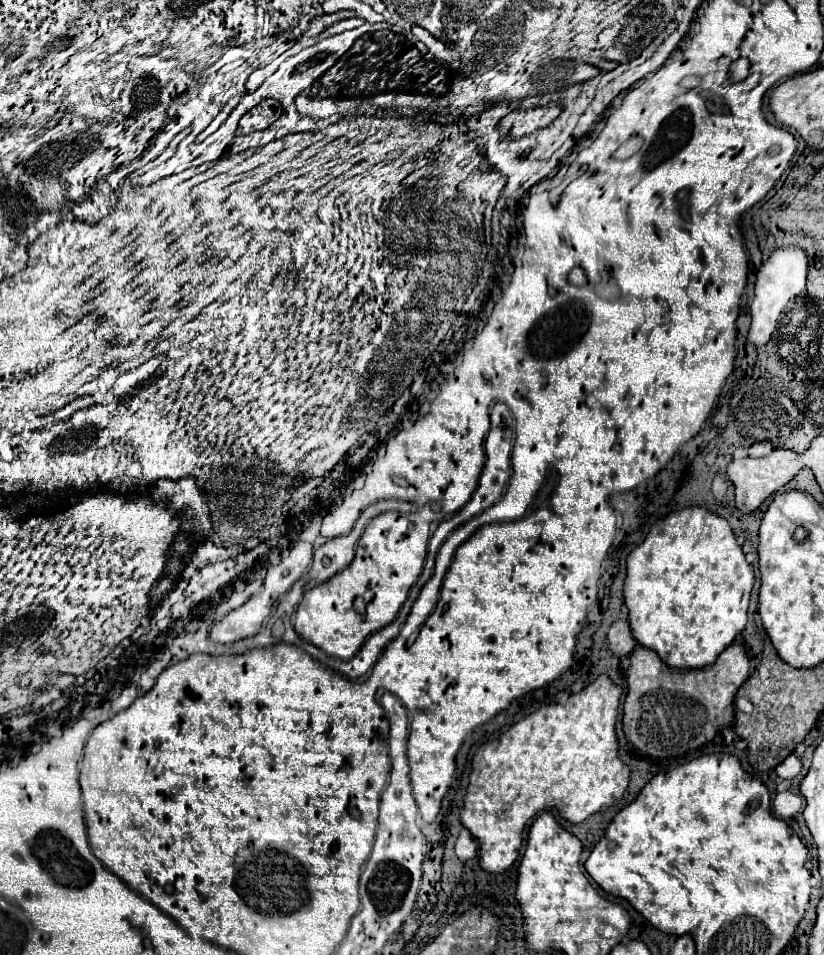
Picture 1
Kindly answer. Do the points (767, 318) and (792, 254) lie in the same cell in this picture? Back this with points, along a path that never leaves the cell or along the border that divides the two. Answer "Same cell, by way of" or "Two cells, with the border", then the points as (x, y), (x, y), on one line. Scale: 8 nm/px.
Same cell, by way of (779, 286)

